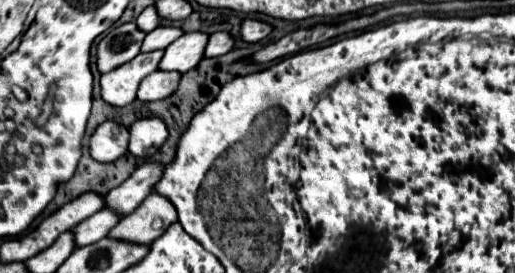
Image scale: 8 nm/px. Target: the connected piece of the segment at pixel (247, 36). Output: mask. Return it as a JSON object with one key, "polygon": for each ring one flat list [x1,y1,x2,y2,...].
{"polygon":[[245,20,241,24,241,38,245,42,259,42,263,40,267,34,271,32,271,26,265,24,265,22,259,22,259,20]]}

